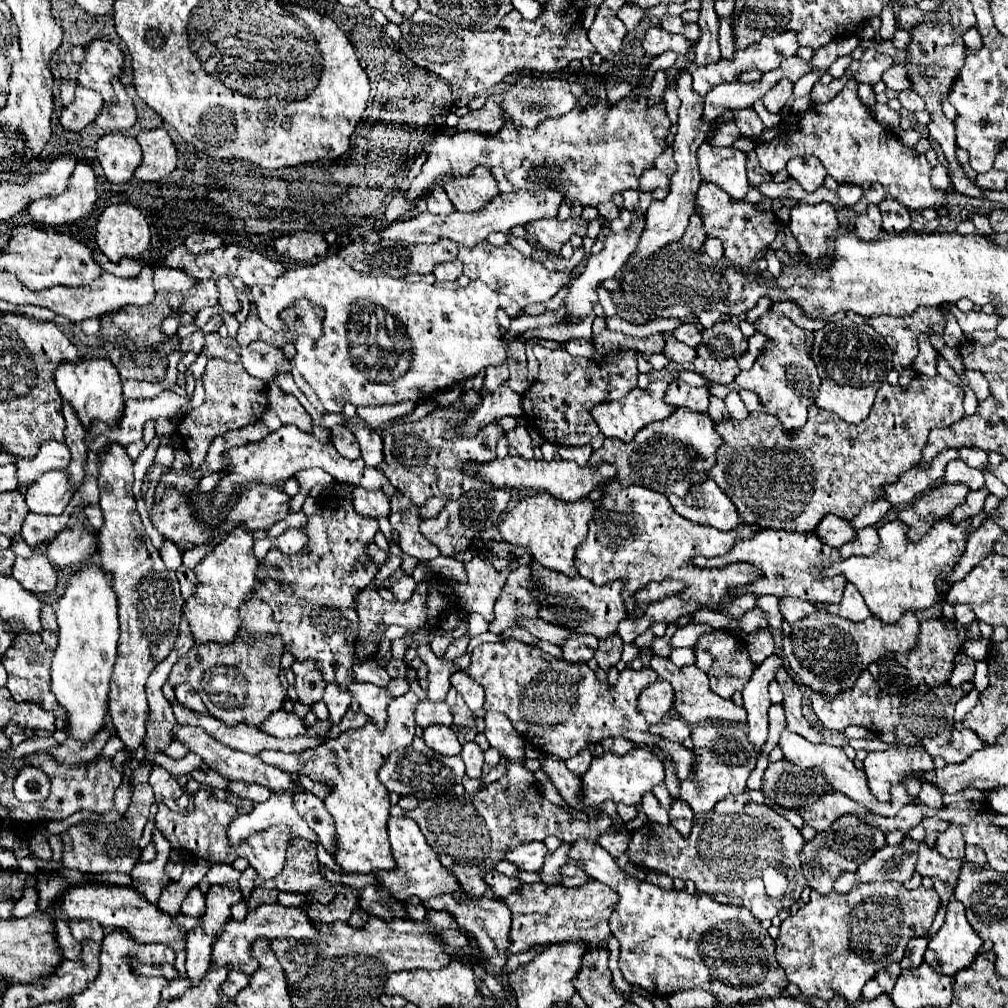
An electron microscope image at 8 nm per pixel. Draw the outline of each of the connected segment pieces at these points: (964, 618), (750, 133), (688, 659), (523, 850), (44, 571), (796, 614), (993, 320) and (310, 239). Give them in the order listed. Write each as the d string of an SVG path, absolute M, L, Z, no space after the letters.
M957 604L955 606L955 620L961 622L963 626L969 626L975 620L975 614L967 604Z
M747 108L747 110L737 110L735 112L735 124L739 126L741 134L745 138L757 138L765 128L763 128L763 122L759 120L759 116L755 114L753 108Z
M675 648L669 656L675 666L689 666L695 664L695 650L693 648Z
M531 842L519 846L519 850L509 850L507 860L517 864L523 870L539 872L543 868L543 858L547 854L547 846L543 842Z
M45 556L17 558L11 576L25 588L35 594L51 592L57 586L57 570Z
M781 598L781 610L783 610L785 620L791 624L795 624L816 612L812 603L806 600L795 600L795 598Z
M951 304L949 308L951 308L951 312L957 316L957 322L959 322L961 330L963 330L965 334L971 334L971 332L975 332L975 330L995 330L997 324L999 324L999 320L1003 318L1003 316L997 314L997 312L985 314L985 312L973 312L973 310L971 310L971 312L963 314L963 312L959 312L953 304Z
M315 232L285 234L275 240L275 252L279 256L289 256L295 262L311 262L327 252L327 240Z

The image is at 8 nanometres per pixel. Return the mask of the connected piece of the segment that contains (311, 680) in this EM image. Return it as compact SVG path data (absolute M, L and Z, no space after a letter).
M295 662L291 670L295 672L295 688L299 694L299 702L307 706L319 702L327 684L323 682L319 670L315 670L315 662Z

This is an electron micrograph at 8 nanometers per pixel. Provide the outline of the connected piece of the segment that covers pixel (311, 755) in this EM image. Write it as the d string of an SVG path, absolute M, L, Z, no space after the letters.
M415 692L393 698L387 706L389 718L385 728L377 728L371 722L359 730L341 732L337 738L329 738L323 744L307 748L303 752L259 752L259 758L269 766L275 766L289 774L313 774L313 780L321 780L331 786L331 794L325 798L325 806L331 812L337 828L337 852L333 858L341 864L345 872L367 874L379 870L395 870L395 860L391 856L391 846L387 838L387 818L391 806L389 792L379 782L377 772L393 750L403 748L413 740L417 702L419 698L415 696Z

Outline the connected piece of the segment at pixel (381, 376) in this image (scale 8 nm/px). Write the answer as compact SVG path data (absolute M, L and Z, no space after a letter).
M337 254L327 256L325 260L321 260L316 264L298 265L297 268L288 269L275 280L273 286L253 286L251 288L251 298L257 306L257 314L261 318L261 322L265 326L269 326L275 332L287 332L287 324L279 318L279 312L285 310L287 306L291 306L299 296L311 298L311 302L319 302L319 306L325 308L325 320L323 320L323 336L319 340L313 340L309 336L297 336L295 338L295 368L301 372L301 376L309 382L309 386L315 390L317 398L321 400L321 404L325 406L327 412L341 412L341 408L345 404L353 404L353 406L383 406L383 404L397 404L397 402L421 402L421 400L429 400L435 398L435 394L439 394L441 390L465 380L465 378L473 378L475 374L487 370L489 366L503 366L507 364L507 350L509 350L509 342L503 338L503 334L499 332L499 322L497 322L497 294L495 290L491 290L485 282L481 280L473 280L467 288L439 288L435 284L425 284L425 282L405 282L403 278L391 278L391 276L369 276L363 272L353 270L351 266L347 266L347 262L343 258L339 258Z

